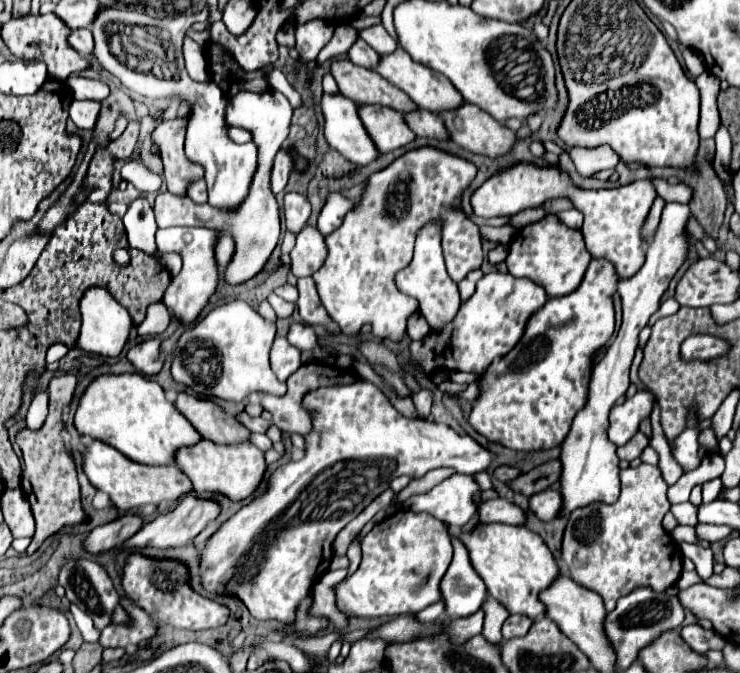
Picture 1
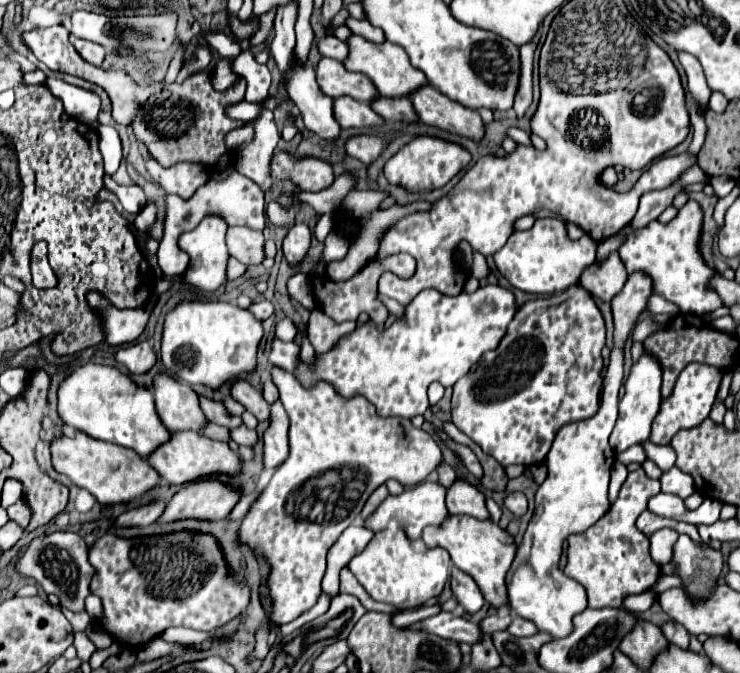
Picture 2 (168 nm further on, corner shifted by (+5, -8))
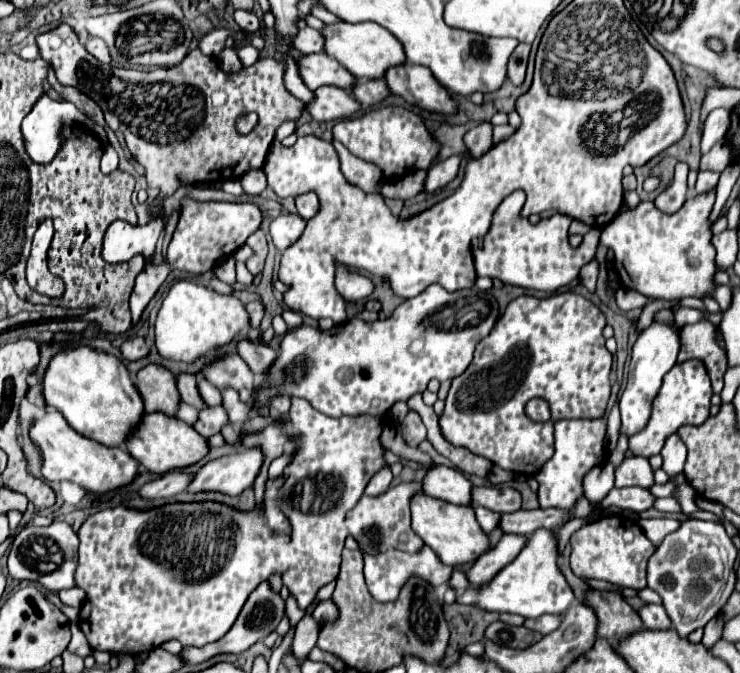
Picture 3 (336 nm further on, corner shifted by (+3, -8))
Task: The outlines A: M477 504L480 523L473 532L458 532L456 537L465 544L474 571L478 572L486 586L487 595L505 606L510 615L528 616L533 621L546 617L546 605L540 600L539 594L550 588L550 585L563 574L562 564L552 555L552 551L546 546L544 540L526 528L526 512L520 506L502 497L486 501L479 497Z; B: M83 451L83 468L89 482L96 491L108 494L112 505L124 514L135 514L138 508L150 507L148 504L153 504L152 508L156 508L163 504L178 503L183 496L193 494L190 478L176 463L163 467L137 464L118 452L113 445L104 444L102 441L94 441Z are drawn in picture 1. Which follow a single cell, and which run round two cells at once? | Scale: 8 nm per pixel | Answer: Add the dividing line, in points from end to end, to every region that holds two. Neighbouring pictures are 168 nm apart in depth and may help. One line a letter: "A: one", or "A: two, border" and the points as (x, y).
A: two, border (480, 523), (501, 522), (525, 527)
B: one

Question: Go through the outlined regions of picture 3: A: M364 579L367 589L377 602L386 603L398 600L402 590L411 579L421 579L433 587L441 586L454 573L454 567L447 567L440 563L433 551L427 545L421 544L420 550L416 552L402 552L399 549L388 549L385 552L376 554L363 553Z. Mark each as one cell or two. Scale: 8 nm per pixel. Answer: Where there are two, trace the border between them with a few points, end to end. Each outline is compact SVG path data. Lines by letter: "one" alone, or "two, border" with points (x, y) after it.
A: one

